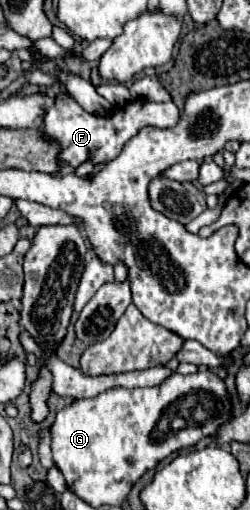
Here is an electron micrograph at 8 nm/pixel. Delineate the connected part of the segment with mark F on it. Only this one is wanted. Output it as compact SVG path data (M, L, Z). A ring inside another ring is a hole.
M60 97L56 105L46 113L44 123L42 123L42 135L46 141L56 141L60 151L56 155L60 165L72 165L78 167L84 161L90 163L102 163L114 159L124 143L138 133L144 125L154 125L154 127L174 127L178 121L178 107L168 101L168 103L154 103L146 99L134 99L132 105L116 109L112 115L92 115L86 113L76 101L70 97Z

